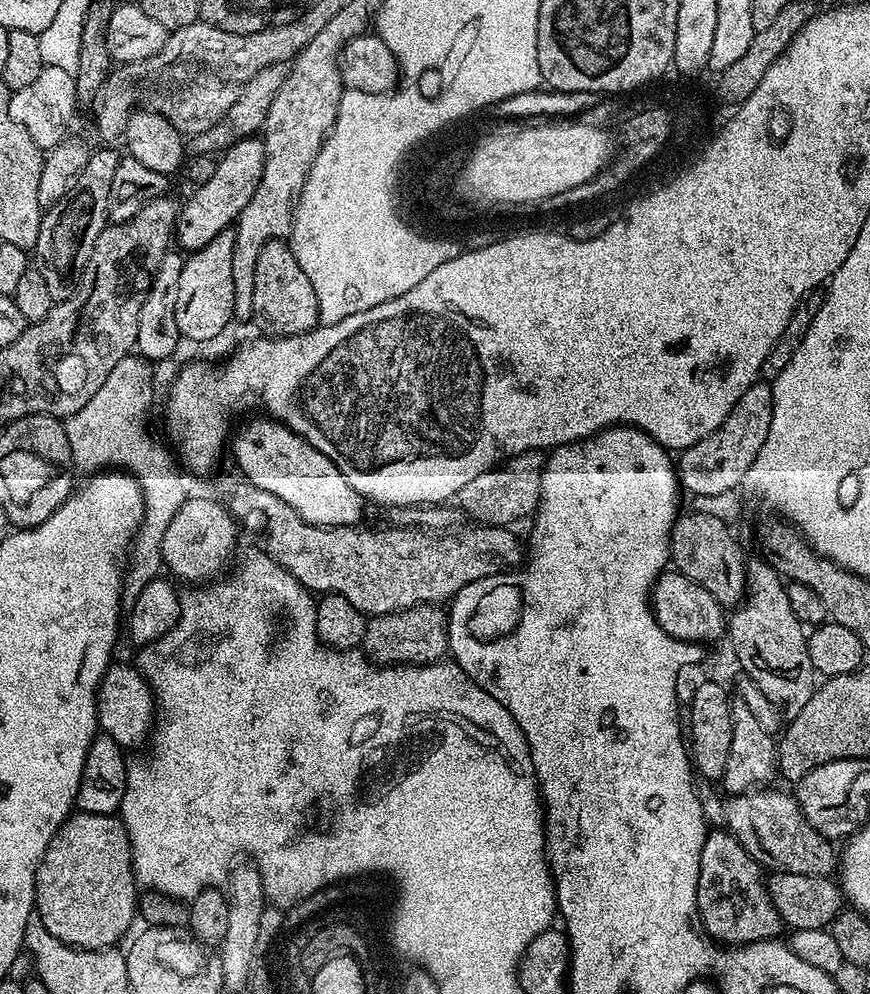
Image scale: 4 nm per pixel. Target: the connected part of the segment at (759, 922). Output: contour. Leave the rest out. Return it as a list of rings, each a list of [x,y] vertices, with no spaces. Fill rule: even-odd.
[[[727,830],[709,831],[700,855],[698,898],[702,927],[720,942],[743,946],[754,940],[779,937],[782,929],[780,912],[772,904],[762,866]]]

